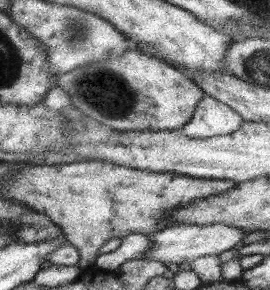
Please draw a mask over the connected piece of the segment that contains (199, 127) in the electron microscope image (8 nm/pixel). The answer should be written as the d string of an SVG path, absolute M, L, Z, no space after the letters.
M202 94L191 119L178 130L188 137L200 139L232 133L242 123L243 119L230 107Z

